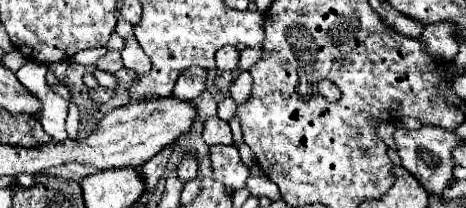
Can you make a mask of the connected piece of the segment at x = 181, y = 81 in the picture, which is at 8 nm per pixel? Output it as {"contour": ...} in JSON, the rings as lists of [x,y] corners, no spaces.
{"contour":[[[192,66],[192,68],[184,70],[184,72],[178,76],[172,94],[174,94],[176,98],[180,98],[180,100],[198,98],[198,96],[204,92],[204,88],[206,88],[206,76],[208,76],[206,70],[200,68],[200,66]]]}

